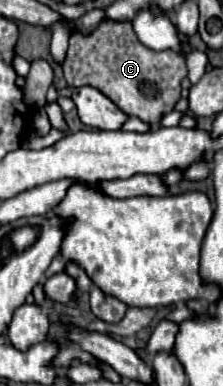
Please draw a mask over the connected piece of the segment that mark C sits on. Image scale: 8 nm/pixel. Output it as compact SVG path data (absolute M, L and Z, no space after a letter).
M103 19L91 33L81 33L73 31L69 37L69 49L67 57L61 63L65 79L71 87L95 87L99 89L105 97L109 97L123 113L135 115L151 125L157 125L161 119L161 113L173 111L175 103L181 97L181 79L187 77L187 53L191 51L189 41L181 41L181 51L151 51L145 47L133 31L131 21L113 21L113 19Z

